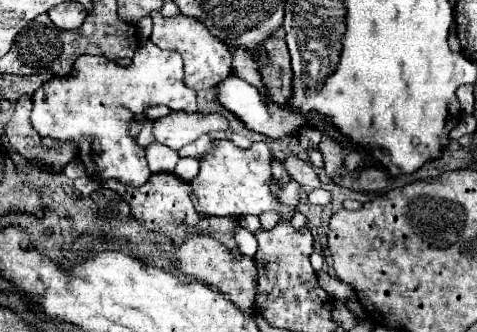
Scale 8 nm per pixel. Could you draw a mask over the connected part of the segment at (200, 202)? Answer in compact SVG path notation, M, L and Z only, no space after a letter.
M202 134L196 142L184 146L180 156L190 156L200 162L200 172L190 180L192 202L202 218L208 216L232 216L262 214L266 210L280 210L278 200L270 194L270 148L266 142L254 142L250 148L238 148L228 140L214 140L210 134Z

